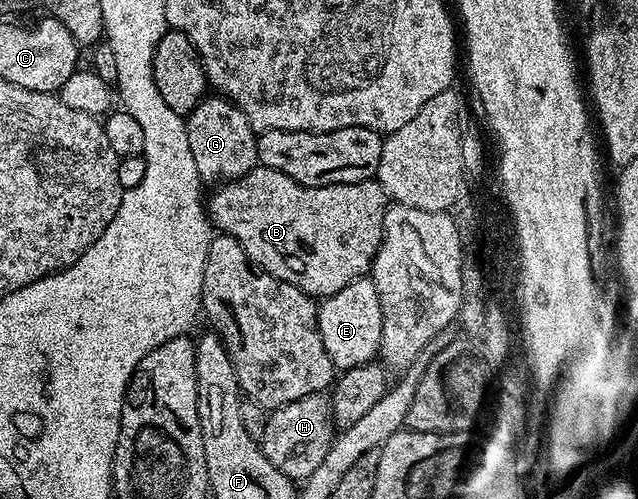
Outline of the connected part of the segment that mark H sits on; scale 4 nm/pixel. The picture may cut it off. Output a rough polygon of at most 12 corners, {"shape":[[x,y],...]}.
{"shape":[[328,395],[268,413],[261,452],[288,480],[315,474],[335,435]]}

